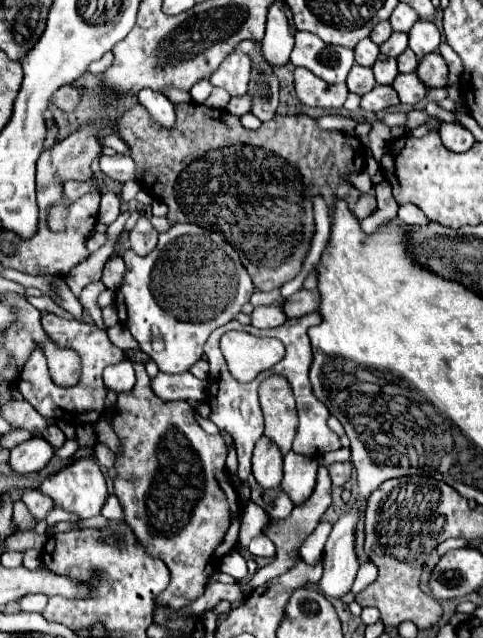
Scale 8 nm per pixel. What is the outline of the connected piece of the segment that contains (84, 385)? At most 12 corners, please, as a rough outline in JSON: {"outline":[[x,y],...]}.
{"outline":[[43,315],[49,337],[81,357],[75,387],[55,387],[37,349],[19,389],[75,427],[103,417],[103,369],[125,359],[103,329]]}

